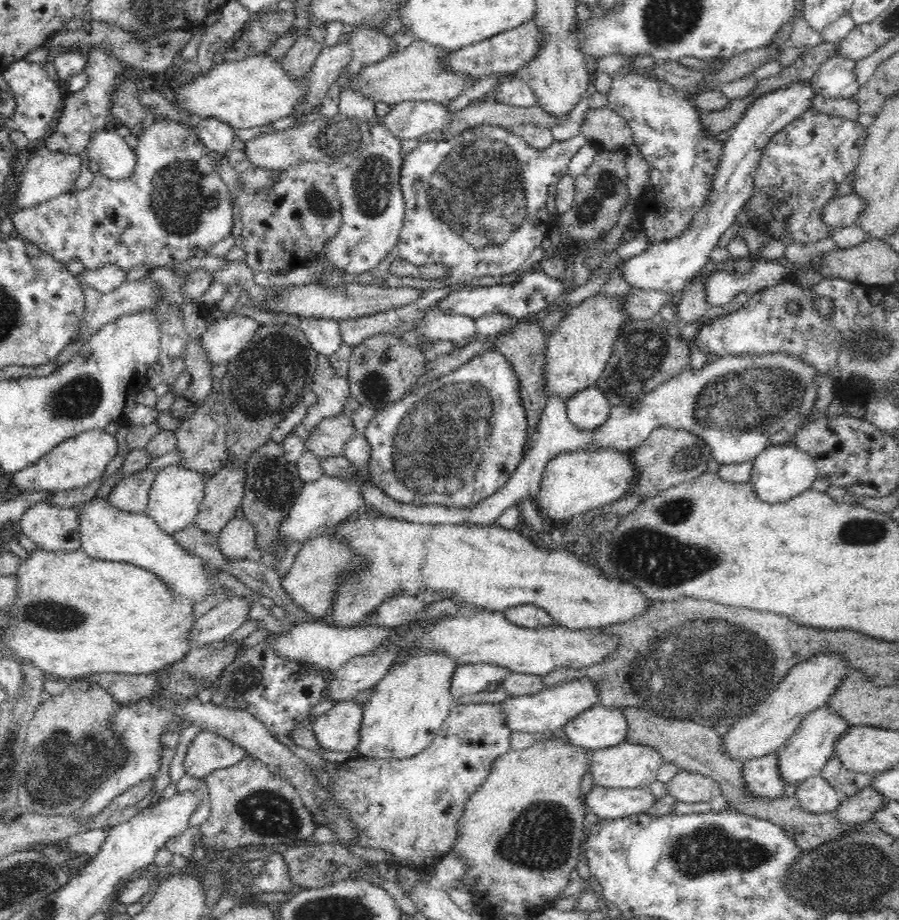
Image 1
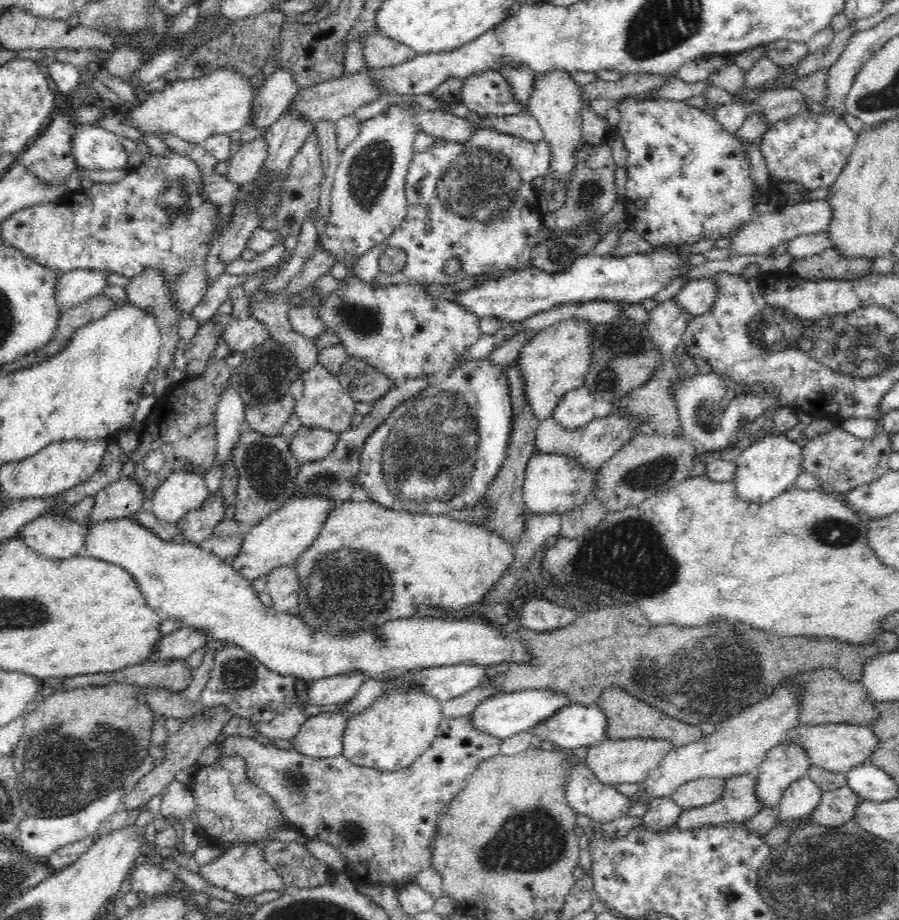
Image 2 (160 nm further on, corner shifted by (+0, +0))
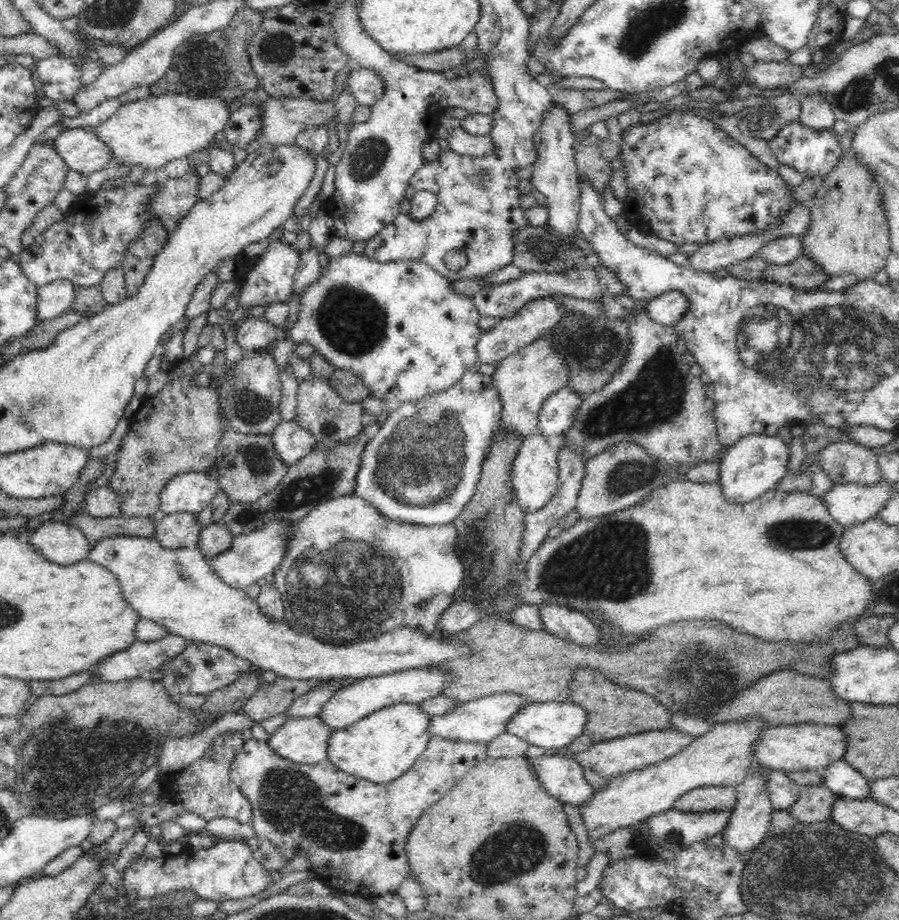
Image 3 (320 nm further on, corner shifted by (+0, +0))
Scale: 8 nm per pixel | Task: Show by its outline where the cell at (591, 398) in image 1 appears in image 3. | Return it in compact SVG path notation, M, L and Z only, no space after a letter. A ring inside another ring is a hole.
M569 386L551 394L542 404L538 419L538 432L548 436L563 434L573 425L581 403L581 395Z

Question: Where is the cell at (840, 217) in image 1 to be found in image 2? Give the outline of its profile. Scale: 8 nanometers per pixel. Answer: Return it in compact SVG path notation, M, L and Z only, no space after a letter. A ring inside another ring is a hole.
M814 200L803 204L793 202L793 204L784 206L782 210L758 214L754 220L750 220L730 238L729 253L731 256L765 255L780 242L792 240L800 235L825 231L830 224L832 211L832 207L826 203L826 200Z

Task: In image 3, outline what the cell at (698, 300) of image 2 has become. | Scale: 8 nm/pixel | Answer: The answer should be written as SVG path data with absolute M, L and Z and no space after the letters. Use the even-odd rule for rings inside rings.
M672 290L647 300L643 310L654 322L677 326L682 315L685 315L688 305L688 297L683 292Z

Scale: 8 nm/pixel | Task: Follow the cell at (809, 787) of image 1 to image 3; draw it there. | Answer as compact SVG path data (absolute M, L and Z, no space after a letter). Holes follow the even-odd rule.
M770 769L765 778L765 789L769 792L772 806L778 811L788 810L798 798L800 784L790 780L786 771Z

